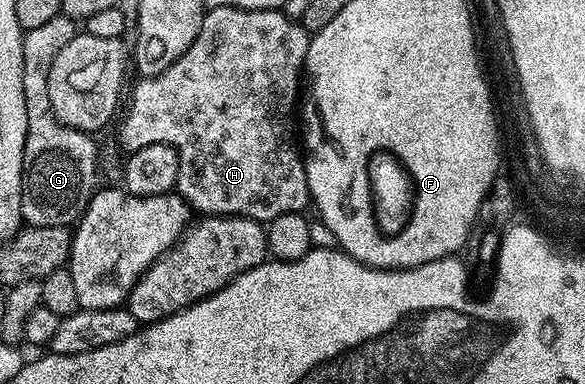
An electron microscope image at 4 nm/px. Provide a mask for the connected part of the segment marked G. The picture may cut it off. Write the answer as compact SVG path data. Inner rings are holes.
M66 16L50 19L42 27L27 30L22 43L22 91L26 99L26 147L22 179L21 218L38 227L75 226L97 188L96 137L66 127L54 115L48 90L50 69L58 51L70 43L78 32L77 22Z

